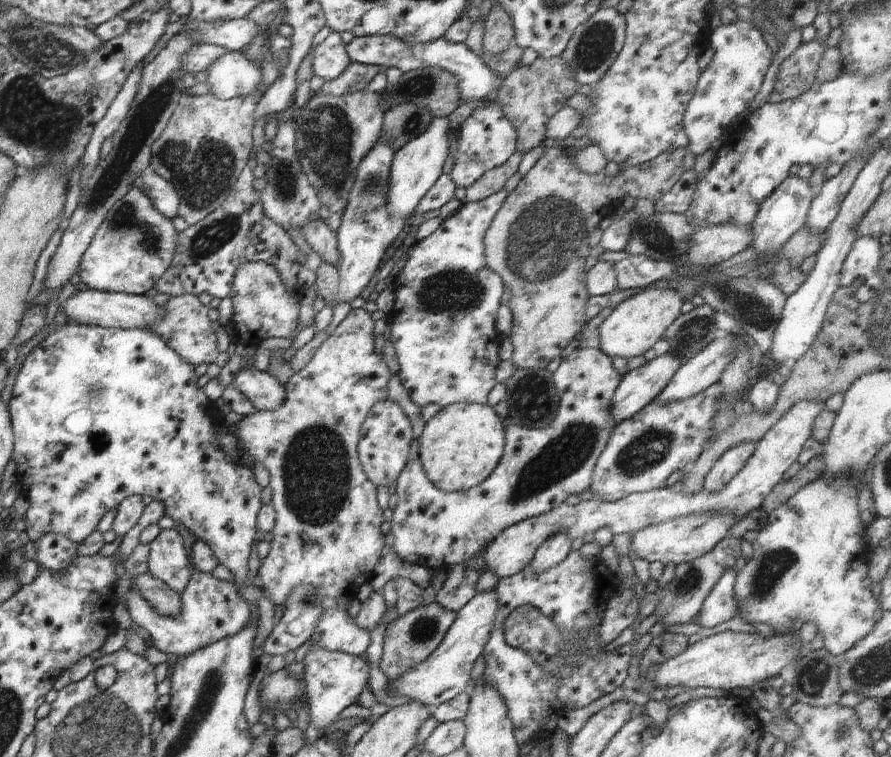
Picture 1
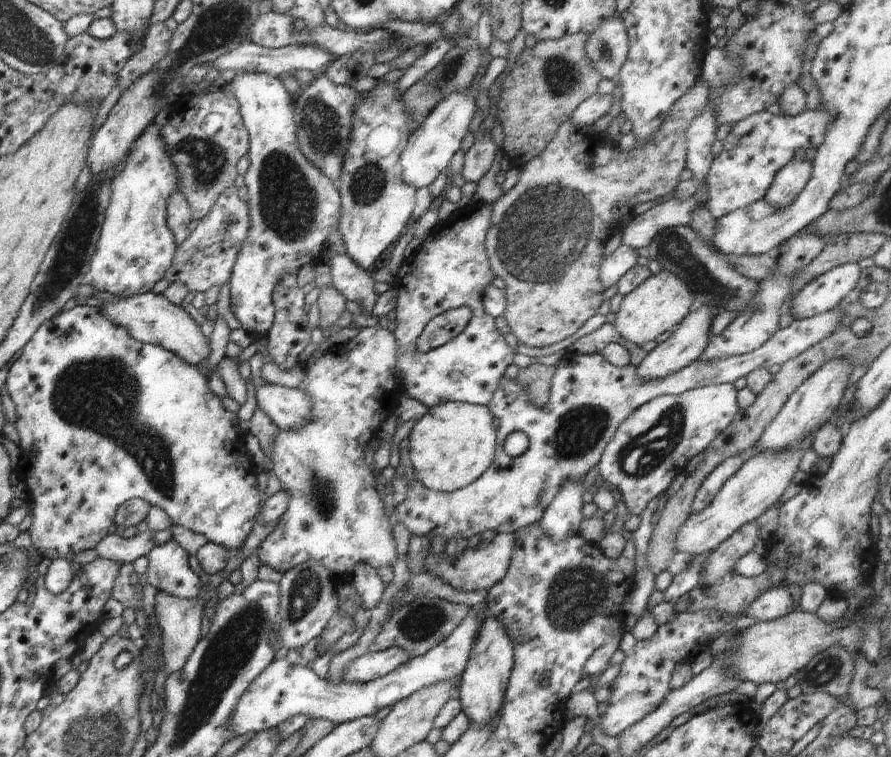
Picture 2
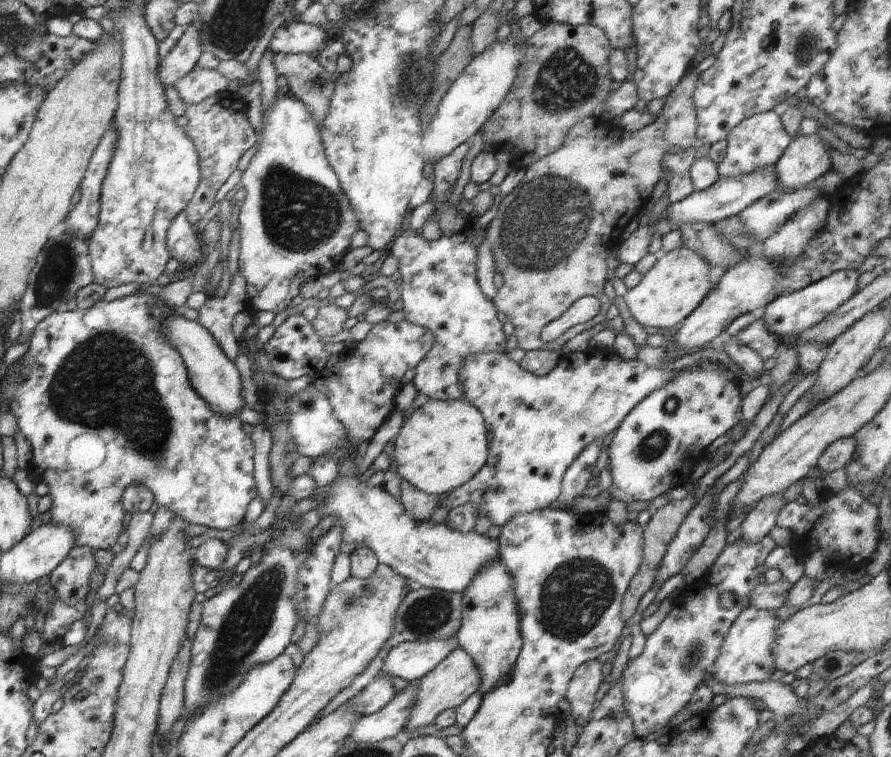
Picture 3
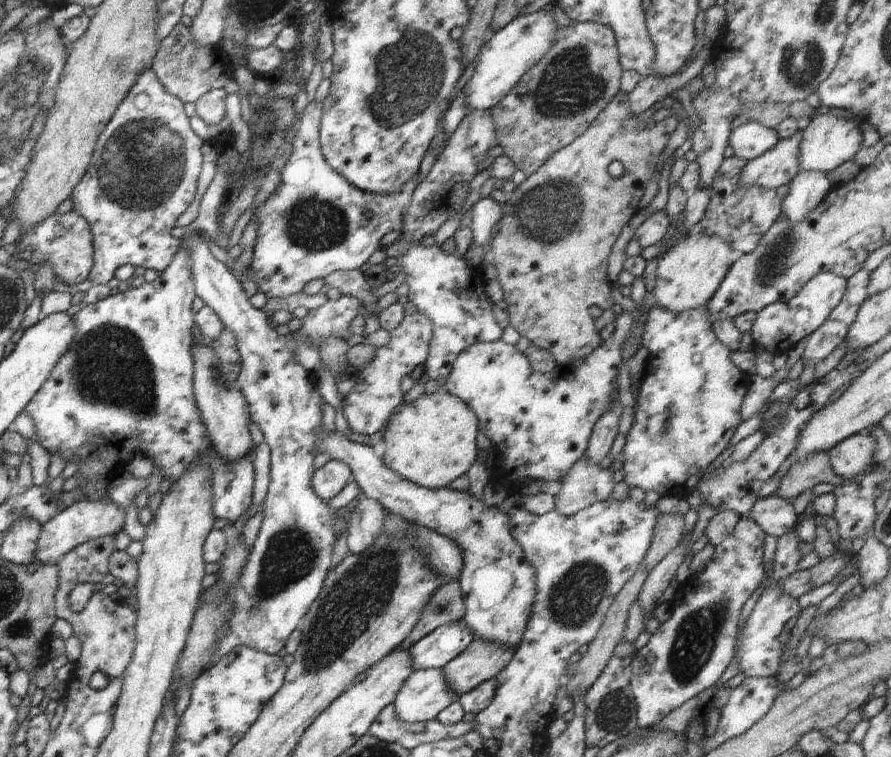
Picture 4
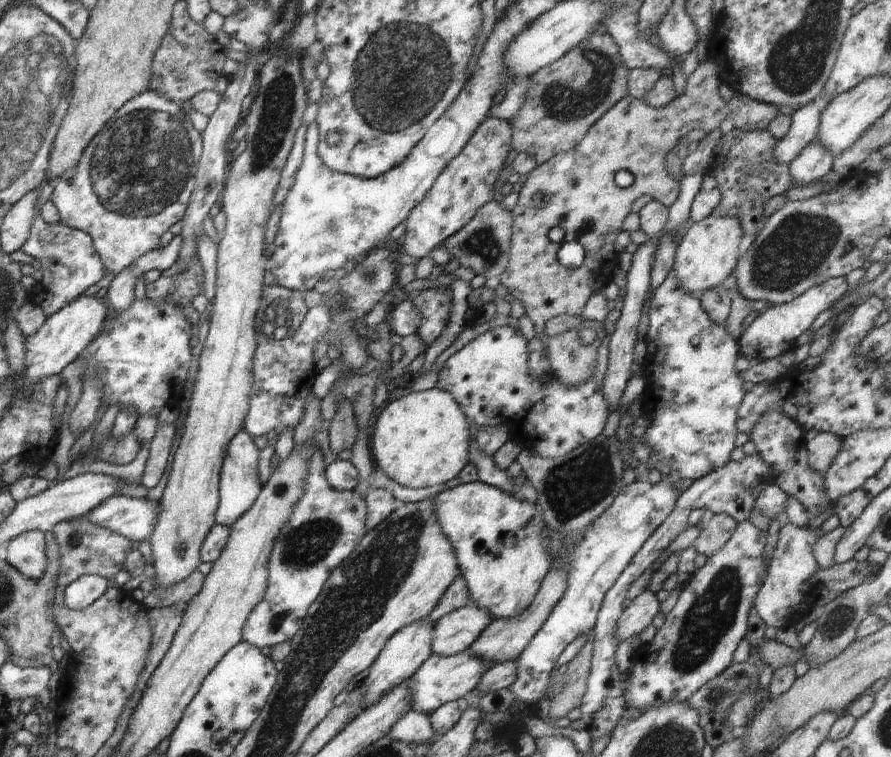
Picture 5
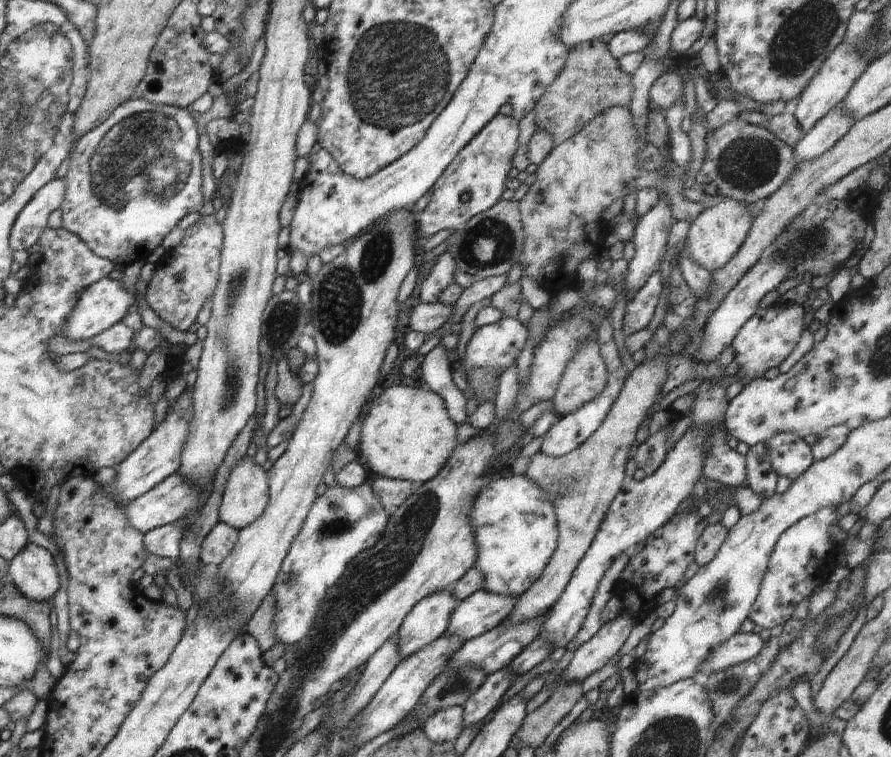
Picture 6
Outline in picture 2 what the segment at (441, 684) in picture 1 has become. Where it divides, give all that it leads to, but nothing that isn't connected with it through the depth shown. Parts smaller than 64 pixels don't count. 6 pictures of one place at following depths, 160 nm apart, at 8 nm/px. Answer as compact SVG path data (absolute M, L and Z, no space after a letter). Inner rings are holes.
M471 610L446 640L438 643L426 654L414 657L391 673L365 683L345 682L332 685L327 678L318 677L304 663L290 664L286 657L274 659L254 678L240 697L235 712L229 718L229 730L234 737L244 736L248 732L259 733L280 725L296 714L304 714L313 720L324 718L339 725L374 715L381 708L395 705L413 692L442 681L450 681L458 686L482 619L477 610Z

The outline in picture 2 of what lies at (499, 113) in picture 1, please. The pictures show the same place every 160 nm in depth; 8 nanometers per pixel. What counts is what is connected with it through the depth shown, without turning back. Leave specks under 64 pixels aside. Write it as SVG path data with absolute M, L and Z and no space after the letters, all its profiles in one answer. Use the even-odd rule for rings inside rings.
M485 135L465 152L461 174L465 182L476 182L490 170L498 149L492 137Z

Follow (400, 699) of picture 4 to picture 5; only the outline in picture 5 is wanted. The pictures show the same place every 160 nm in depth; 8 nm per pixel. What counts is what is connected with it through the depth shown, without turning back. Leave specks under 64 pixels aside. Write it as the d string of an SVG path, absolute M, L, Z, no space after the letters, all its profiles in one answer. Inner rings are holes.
M470 649L452 656L438 656L436 653L430 655L410 678L410 701L413 710L428 715L442 706L442 703L462 699L470 690L477 688L482 675L492 664L492 661L475 655Z

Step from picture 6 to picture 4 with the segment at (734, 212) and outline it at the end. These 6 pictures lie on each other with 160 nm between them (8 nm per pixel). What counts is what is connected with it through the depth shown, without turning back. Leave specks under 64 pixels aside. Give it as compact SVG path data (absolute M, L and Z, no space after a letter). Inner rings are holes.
M690 231L661 256L656 271L656 283L650 293L652 304L674 314L706 307L733 264L730 254L732 248L722 238Z

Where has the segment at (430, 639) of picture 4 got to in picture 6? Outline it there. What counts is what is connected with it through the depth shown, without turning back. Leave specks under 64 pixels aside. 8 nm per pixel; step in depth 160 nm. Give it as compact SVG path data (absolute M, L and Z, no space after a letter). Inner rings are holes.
M480 589L459 602L450 615L449 625L444 633L456 635L461 641L480 636L504 623L516 606L518 597L496 594Z

